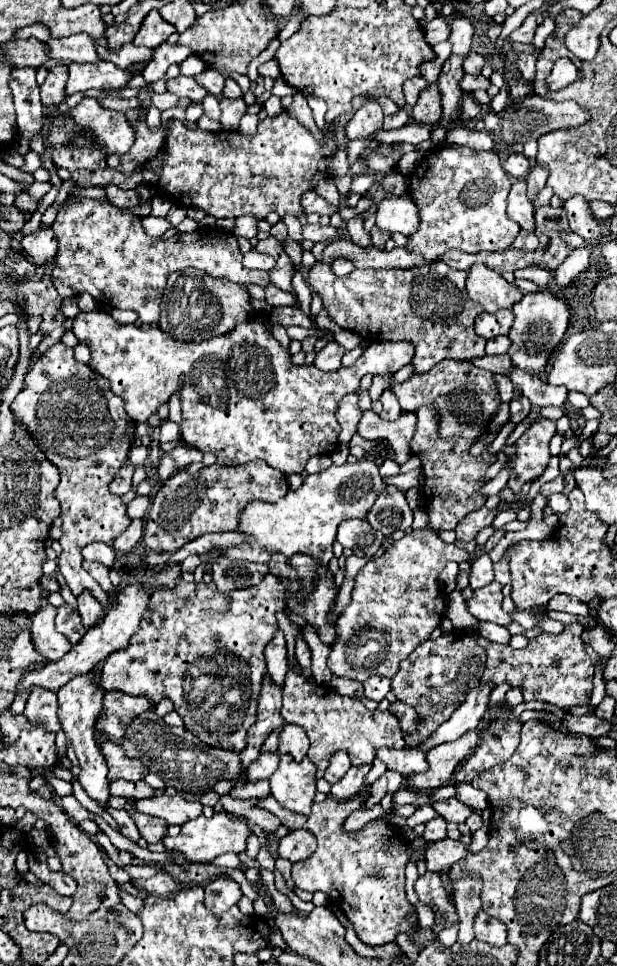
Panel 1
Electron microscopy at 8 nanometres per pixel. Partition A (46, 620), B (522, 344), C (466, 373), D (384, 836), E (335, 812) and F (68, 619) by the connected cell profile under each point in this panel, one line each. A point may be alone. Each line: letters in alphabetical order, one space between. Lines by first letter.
A
B
C
D E
F

